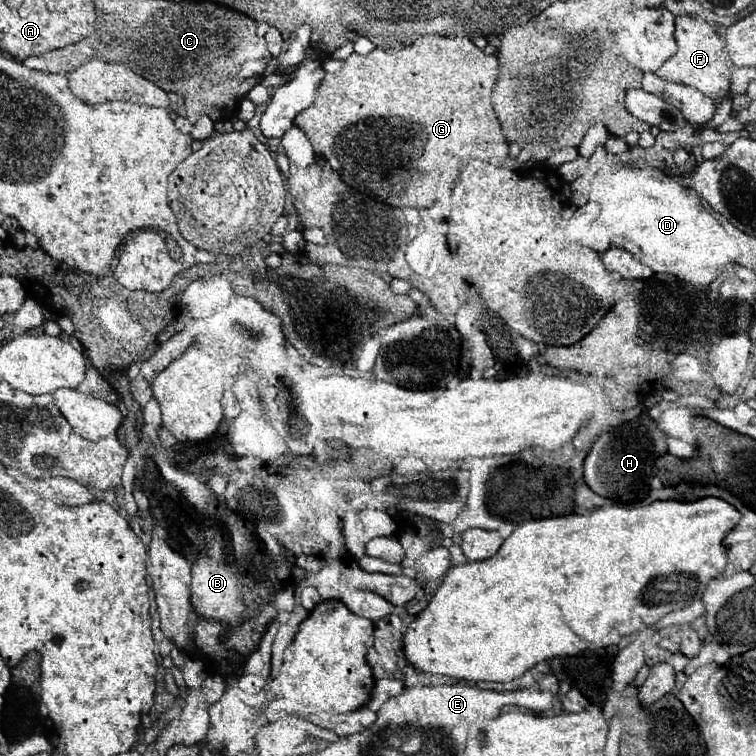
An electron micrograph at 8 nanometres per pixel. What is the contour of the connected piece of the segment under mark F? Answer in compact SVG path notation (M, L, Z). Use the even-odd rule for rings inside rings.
M679 16L675 18L675 42L677 42L677 54L665 60L665 64L657 70L657 74L663 80L693 86L713 100L724 98L731 83L729 54L725 50L725 40L719 36L717 28L693 16Z

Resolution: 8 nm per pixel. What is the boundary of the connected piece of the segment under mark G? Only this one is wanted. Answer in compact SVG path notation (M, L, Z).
M421 36L419 40L415 40L411 46L405 48L397 48L397 50L385 50L385 48L375 48L371 54L367 56L359 56L359 54L351 54L343 66L339 68L339 72L335 74L327 74L325 82L321 82L321 90L317 94L315 104L309 110L303 110L297 116L297 126L301 126L301 130L307 134L309 142L313 144L313 150L321 156L325 156L325 160L331 164L331 168L341 176L341 180L349 186L359 190L361 194L375 198L379 202L397 206L397 208L428 208L433 204L435 194L447 194L450 192L457 181L457 173L463 162L467 162L469 158L479 158L485 162L491 162L495 166L503 166L507 156L509 156L509 142L505 140L503 132L501 132L501 124L499 118L491 106L491 90L495 86L495 80L499 76L499 60L495 54L485 54L483 50L479 50L467 36Z

